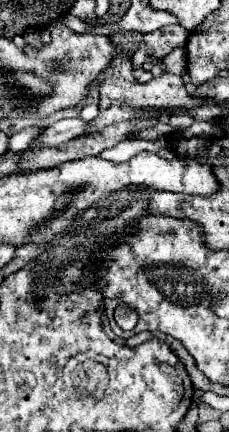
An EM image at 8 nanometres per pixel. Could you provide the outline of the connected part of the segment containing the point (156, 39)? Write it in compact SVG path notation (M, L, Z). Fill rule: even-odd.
M178 24L162 26L150 34L144 34L140 48L132 56L132 66L140 68L146 62L166 58L174 48L182 48L186 44L186 38L188 32Z

